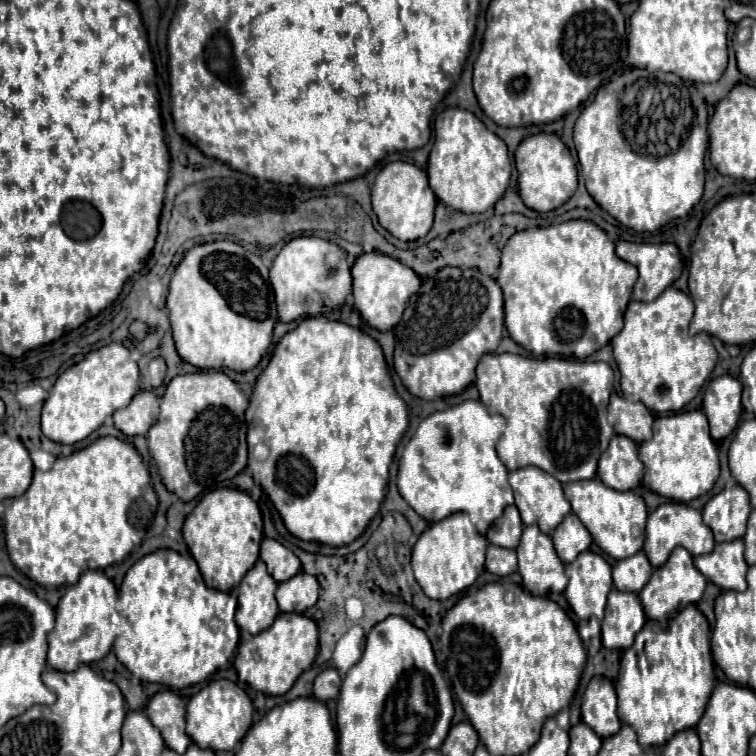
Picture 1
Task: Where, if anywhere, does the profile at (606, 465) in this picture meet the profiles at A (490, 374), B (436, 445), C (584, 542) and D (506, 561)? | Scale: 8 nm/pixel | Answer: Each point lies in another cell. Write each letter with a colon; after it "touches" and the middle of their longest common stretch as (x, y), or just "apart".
A: touches (601, 455)
B: apart
C: apart
D: apart

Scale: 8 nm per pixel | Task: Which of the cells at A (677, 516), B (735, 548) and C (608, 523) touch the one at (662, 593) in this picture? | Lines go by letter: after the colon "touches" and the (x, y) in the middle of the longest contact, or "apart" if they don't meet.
A: touches (670, 554)
B: touches (698, 569)
C: apart

